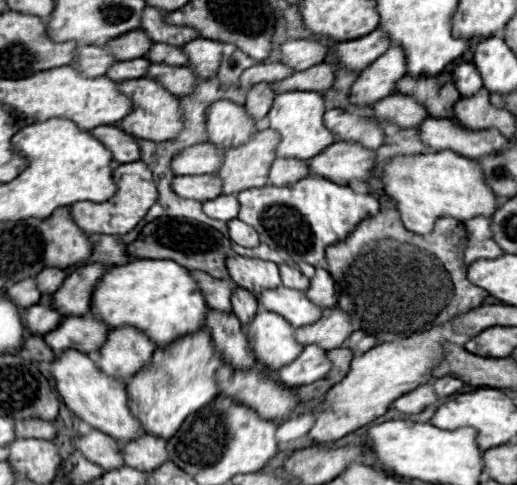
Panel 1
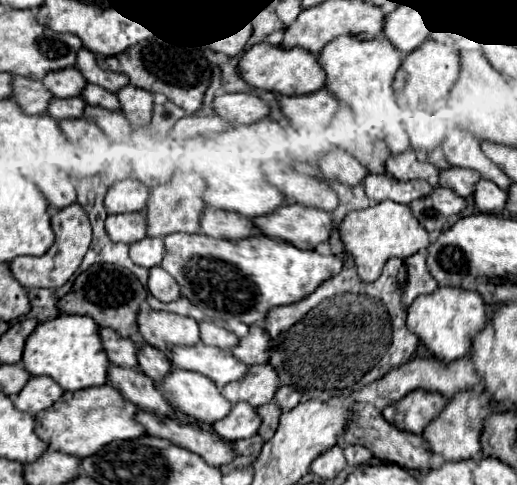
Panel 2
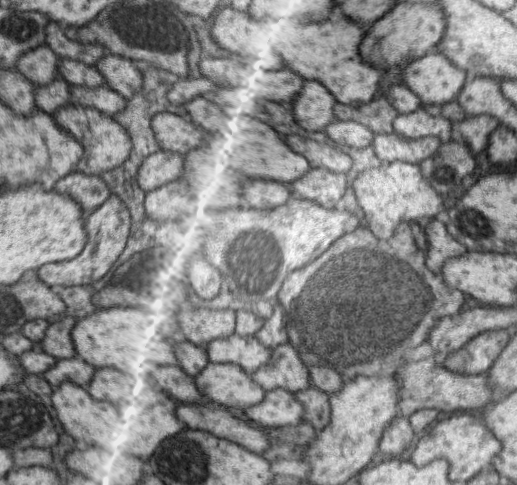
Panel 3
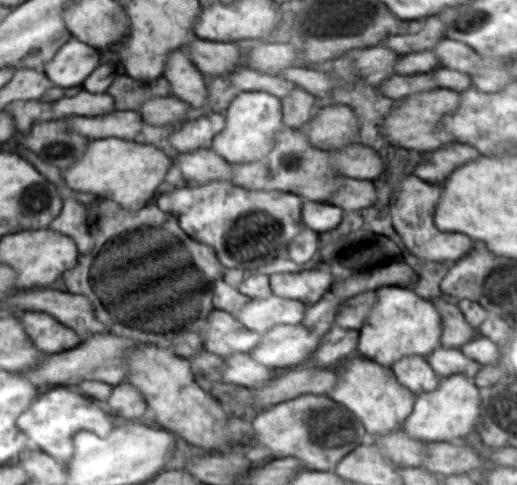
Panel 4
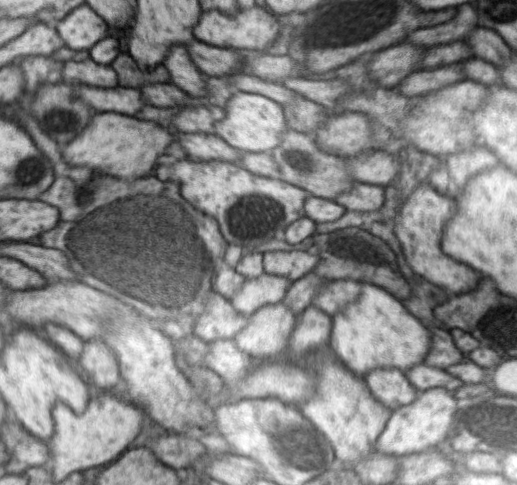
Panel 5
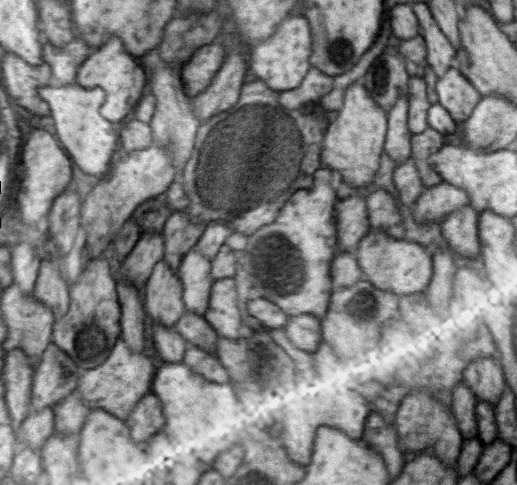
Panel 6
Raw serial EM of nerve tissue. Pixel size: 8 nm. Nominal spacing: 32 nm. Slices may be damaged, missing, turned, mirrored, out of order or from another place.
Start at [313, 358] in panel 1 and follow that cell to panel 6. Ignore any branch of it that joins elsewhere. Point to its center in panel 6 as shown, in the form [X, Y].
[137, 267]

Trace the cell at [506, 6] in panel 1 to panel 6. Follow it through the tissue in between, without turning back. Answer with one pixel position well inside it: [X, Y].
[493, 126]

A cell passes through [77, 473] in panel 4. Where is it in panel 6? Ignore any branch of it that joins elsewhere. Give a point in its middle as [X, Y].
[87, 138]

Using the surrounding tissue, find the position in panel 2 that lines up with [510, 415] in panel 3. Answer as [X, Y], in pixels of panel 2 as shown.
[443, 484]

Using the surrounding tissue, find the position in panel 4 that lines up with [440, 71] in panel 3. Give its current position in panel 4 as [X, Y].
[65, 58]

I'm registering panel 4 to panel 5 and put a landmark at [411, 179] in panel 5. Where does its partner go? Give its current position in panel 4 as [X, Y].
[400, 173]

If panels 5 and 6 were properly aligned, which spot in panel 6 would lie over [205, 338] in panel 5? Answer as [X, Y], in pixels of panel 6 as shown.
[168, 222]

